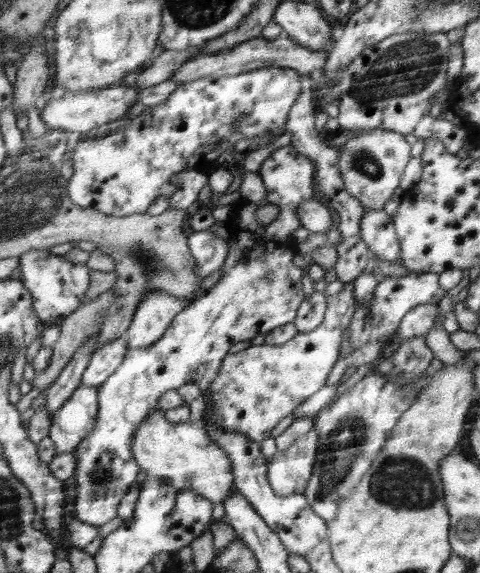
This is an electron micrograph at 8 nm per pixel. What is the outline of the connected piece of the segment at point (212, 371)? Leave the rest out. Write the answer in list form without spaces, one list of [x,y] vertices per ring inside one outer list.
[[[291,144],[278,148],[271,153],[262,163],[259,171],[264,187],[268,191],[267,203],[279,206],[278,217],[267,227],[258,227],[254,221],[254,209],[258,206],[246,198],[238,197],[238,205],[232,208],[228,222],[230,235],[234,243],[230,247],[224,265],[222,265],[222,278],[196,301],[188,304],[174,319],[166,333],[150,347],[132,349],[124,364],[102,384],[99,390],[99,418],[94,431],[76,449],[78,457],[78,473],[76,476],[75,513],[77,519],[104,527],[106,523],[114,521],[119,517],[120,505],[124,497],[128,495],[130,487],[138,481],[138,473],[141,466],[138,465],[134,455],[134,434],[138,432],[140,424],[145,423],[150,412],[161,409],[159,401],[162,395],[170,389],[177,390],[186,383],[194,383],[200,387],[201,395],[204,397],[213,385],[217,373],[224,364],[224,357],[234,343],[240,341],[254,340],[261,333],[272,332],[273,329],[294,321],[298,308],[304,303],[302,293],[302,271],[292,265],[294,255],[284,255],[284,243],[290,241],[290,233],[296,233],[300,229],[300,218],[298,218],[298,207],[306,200],[314,197],[314,165],[306,159],[305,154],[298,153]]]

